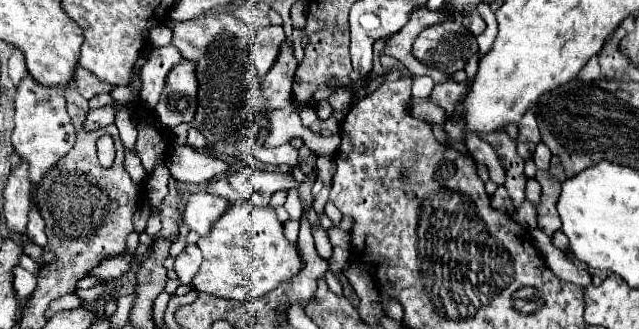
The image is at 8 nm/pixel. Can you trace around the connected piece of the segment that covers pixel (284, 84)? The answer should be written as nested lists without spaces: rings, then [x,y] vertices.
[[[283,41],[279,49],[279,59],[275,59],[271,71],[265,75],[261,87],[267,97],[267,109],[283,109],[291,105],[291,77],[297,69],[297,59],[293,47]]]

